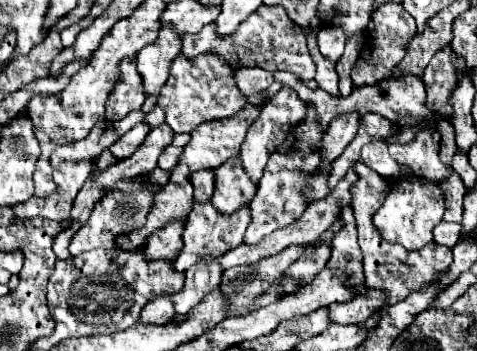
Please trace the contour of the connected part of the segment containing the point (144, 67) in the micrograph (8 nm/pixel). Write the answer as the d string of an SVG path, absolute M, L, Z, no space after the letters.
M160 30L158 40L140 50L140 54L136 56L136 66L142 76L144 92L148 94L146 102L140 108L144 114L150 114L154 110L160 88L170 76L170 64L178 54L180 54L180 38L176 38L172 30Z

